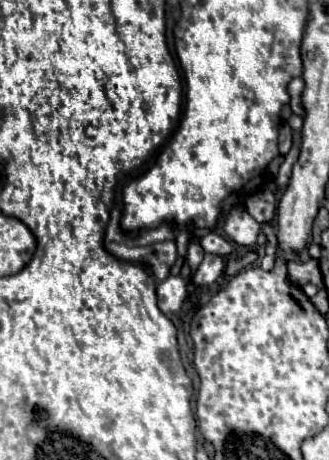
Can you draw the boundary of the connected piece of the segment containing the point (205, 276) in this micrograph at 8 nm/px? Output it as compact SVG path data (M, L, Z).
M207 252L205 258L203 258L203 262L199 264L199 270L197 270L193 282L195 282L197 286L211 284L211 282L215 282L215 280L223 274L223 270L225 270L223 256L217 256L217 254L209 254L209 252Z

